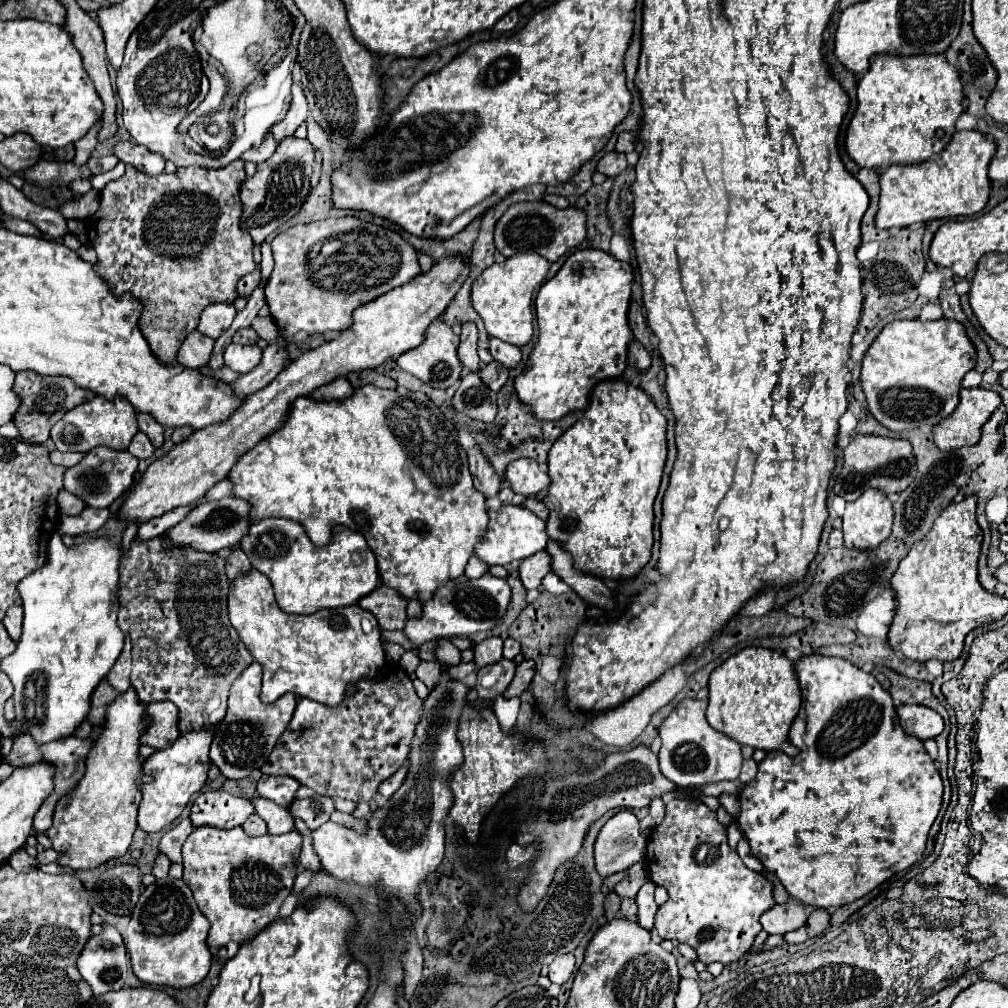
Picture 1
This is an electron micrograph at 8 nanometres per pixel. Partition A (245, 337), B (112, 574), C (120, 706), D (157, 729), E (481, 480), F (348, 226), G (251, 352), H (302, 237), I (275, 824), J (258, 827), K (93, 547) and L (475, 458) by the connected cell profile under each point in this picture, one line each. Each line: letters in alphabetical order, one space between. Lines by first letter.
A
B K
C
D
E L
F H
G
I
J

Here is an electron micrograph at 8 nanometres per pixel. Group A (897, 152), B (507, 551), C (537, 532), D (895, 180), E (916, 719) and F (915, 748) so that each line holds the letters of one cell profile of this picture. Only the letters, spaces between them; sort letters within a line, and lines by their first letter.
A
B C
D
E
F

